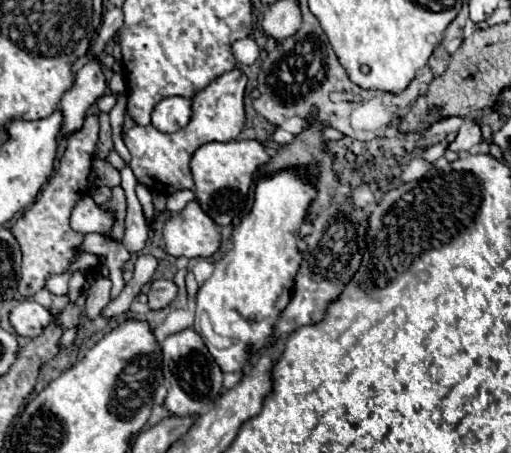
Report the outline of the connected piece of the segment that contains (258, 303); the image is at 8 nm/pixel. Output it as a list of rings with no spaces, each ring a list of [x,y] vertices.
[[[287,167],[279,169],[275,173],[261,175],[255,185],[255,201],[251,211],[241,219],[241,223],[233,229],[233,249],[225,253],[217,263],[215,263],[215,273],[199,287],[197,291],[197,311],[195,311],[195,331],[201,333],[201,317],[207,315],[213,331],[221,337],[233,337],[235,343],[227,349],[217,349],[211,345],[205,337],[205,345],[217,365],[221,367],[223,373],[239,373],[247,363],[249,363],[249,353],[247,347],[253,345],[261,349],[267,339],[273,335],[275,323],[281,315],[281,311],[289,305],[291,301],[291,289],[293,289],[293,279],[297,275],[297,267],[301,265],[301,253],[297,249],[299,243],[299,229],[305,223],[305,215],[317,197],[317,185],[313,177],[309,175],[309,167]]]

